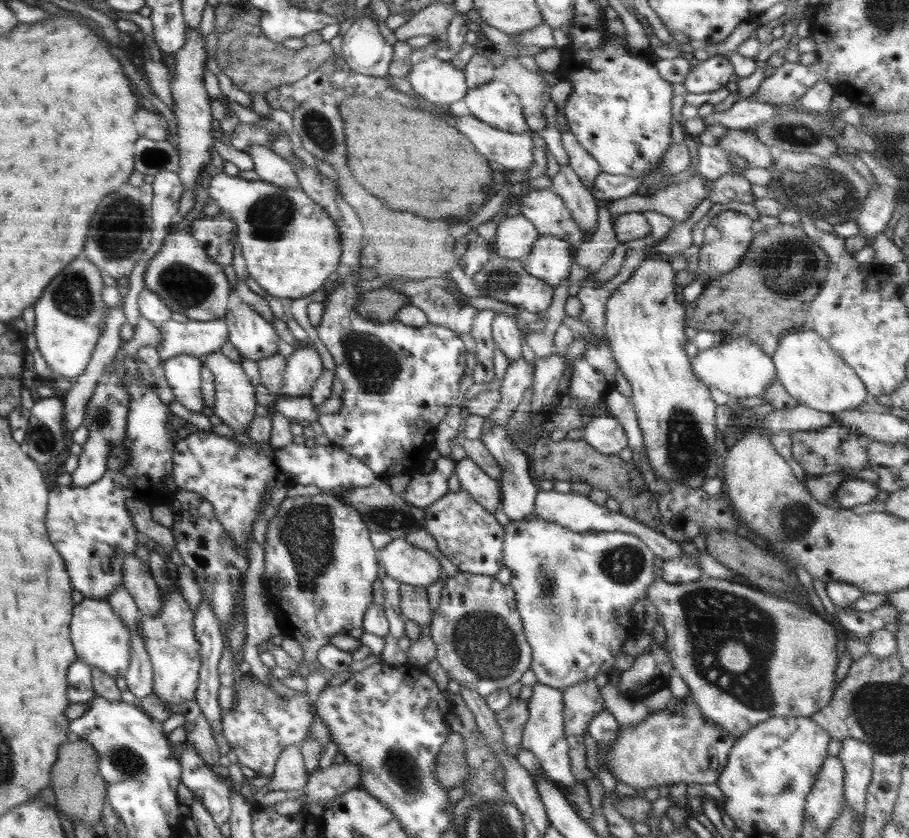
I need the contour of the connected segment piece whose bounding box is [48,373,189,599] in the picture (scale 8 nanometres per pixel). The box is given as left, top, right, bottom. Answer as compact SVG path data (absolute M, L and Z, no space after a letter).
M127 373L124 376L124 387L128 389L128 418L126 418L126 434L124 434L124 440L122 440L122 445L124 448L128 449L129 459L124 466L118 470L108 470L103 474L96 482L90 484L86 487L71 487L68 483L64 486L55 484L52 490L52 506L48 506L48 534L52 534L52 542L56 542L56 546L60 546L60 554L64 554L64 562L68 562L68 574L70 575L71 585L75 587L78 592L81 592L84 598L93 599L104 599L110 595L110 593L115 592L116 588L120 588L123 585L125 576L124 560L127 558L128 553L134 553L138 547L140 541L138 540L137 532L139 531L135 526L135 522L132 519L131 512L127 506L128 500L140 499L140 501L146 502L148 505L154 505L160 502L166 502L165 491L162 487L162 482L168 476L172 477L172 467L173 464L173 452L174 445L176 442L172 440L171 432L173 430L179 430L182 426L188 426L188 420L180 418L180 416L174 414L168 409L166 404L160 401L158 396L158 390L156 387L150 387L143 383L143 380L135 380L130 377Z

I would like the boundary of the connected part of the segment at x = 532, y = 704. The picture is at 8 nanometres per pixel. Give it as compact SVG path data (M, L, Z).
M541 683L533 685L533 694L527 702L529 711L529 720L526 722L521 737L521 747L532 752L534 756L540 761L542 769L544 769L547 776L552 780L558 782L559 785L564 786L568 792L568 802L578 807L578 816L583 818L590 817L594 810L590 806L590 796L588 795L587 786L578 784L574 778L569 758L569 745L564 735L564 702L563 702L562 688L554 688L545 686Z

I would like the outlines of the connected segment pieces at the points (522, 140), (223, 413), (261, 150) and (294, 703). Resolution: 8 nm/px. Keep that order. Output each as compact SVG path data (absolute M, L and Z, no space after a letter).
M446 111L446 116L490 163L513 170L527 170L534 164L532 129L524 133L509 133L486 124L474 115L458 116Z
M221 350L212 351L201 358L202 364L214 374L216 386L215 403L211 406L214 414L222 419L234 432L248 434L250 421L256 420L255 408L257 401L254 395L255 387L250 383L250 378L244 373L240 362L234 362L224 356Z
M250 144L248 154L254 162L254 172L263 181L282 187L300 187L300 180L293 166L274 153L268 144Z
M252 672L242 673L236 684L236 704L223 717L222 735L240 763L254 770L257 776L273 776L276 762L284 748L298 746L308 737L313 720L306 694L282 697L264 687Z

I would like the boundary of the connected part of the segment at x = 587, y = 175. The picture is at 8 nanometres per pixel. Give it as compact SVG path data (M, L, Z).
M570 129L561 134L561 140L569 156L570 168L578 175L586 190L590 191L598 174L603 173L600 163L577 141Z

